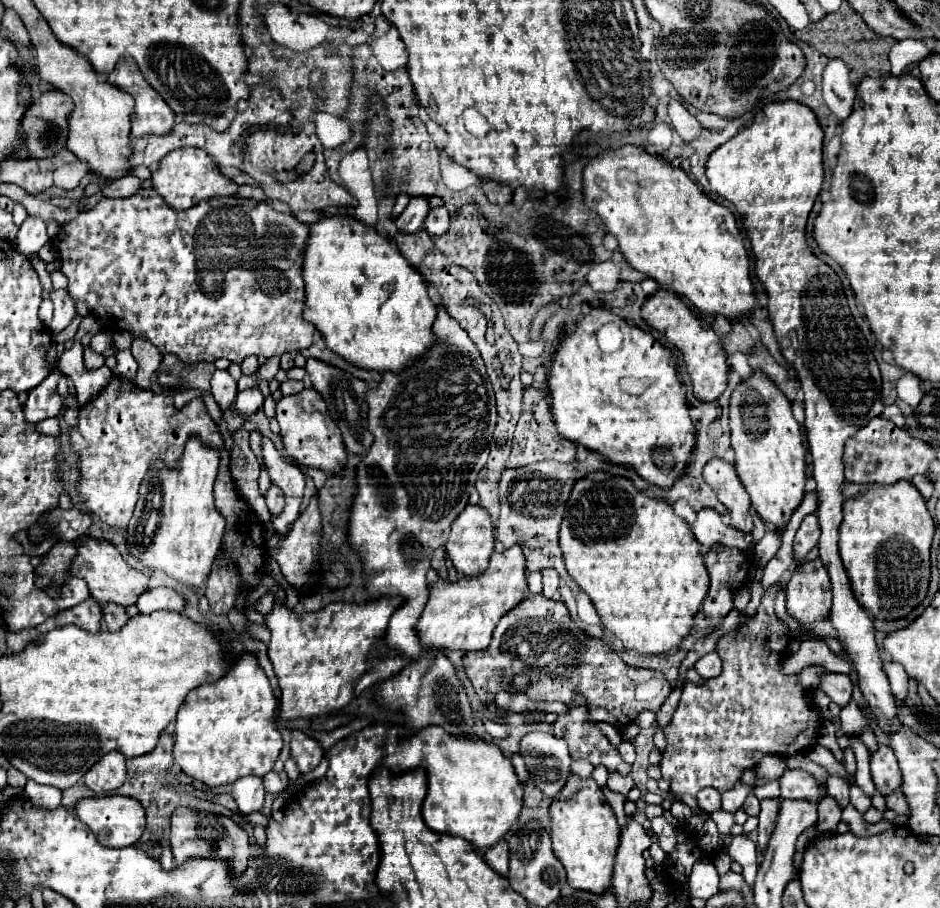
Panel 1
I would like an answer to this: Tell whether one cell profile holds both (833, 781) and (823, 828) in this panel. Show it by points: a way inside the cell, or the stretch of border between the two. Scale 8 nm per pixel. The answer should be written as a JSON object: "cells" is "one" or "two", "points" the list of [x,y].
{"cells":"two","points":[[828,795],[834,798],[834,800],[837,800],[838,804],[843,809]]}

